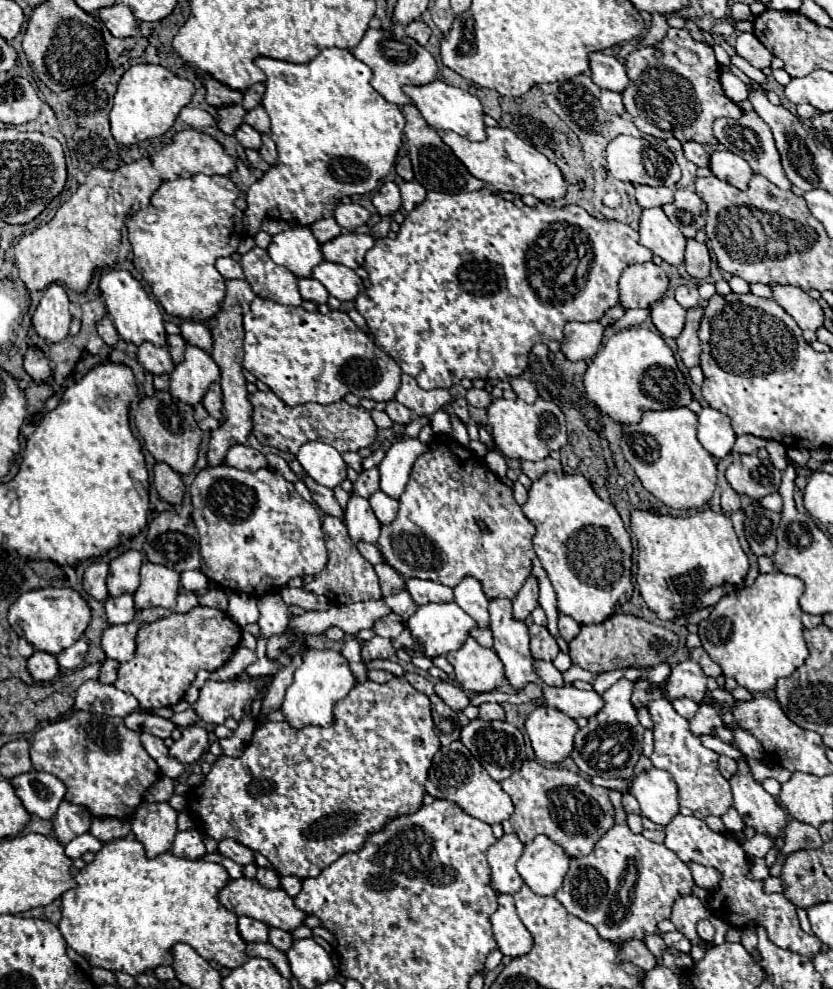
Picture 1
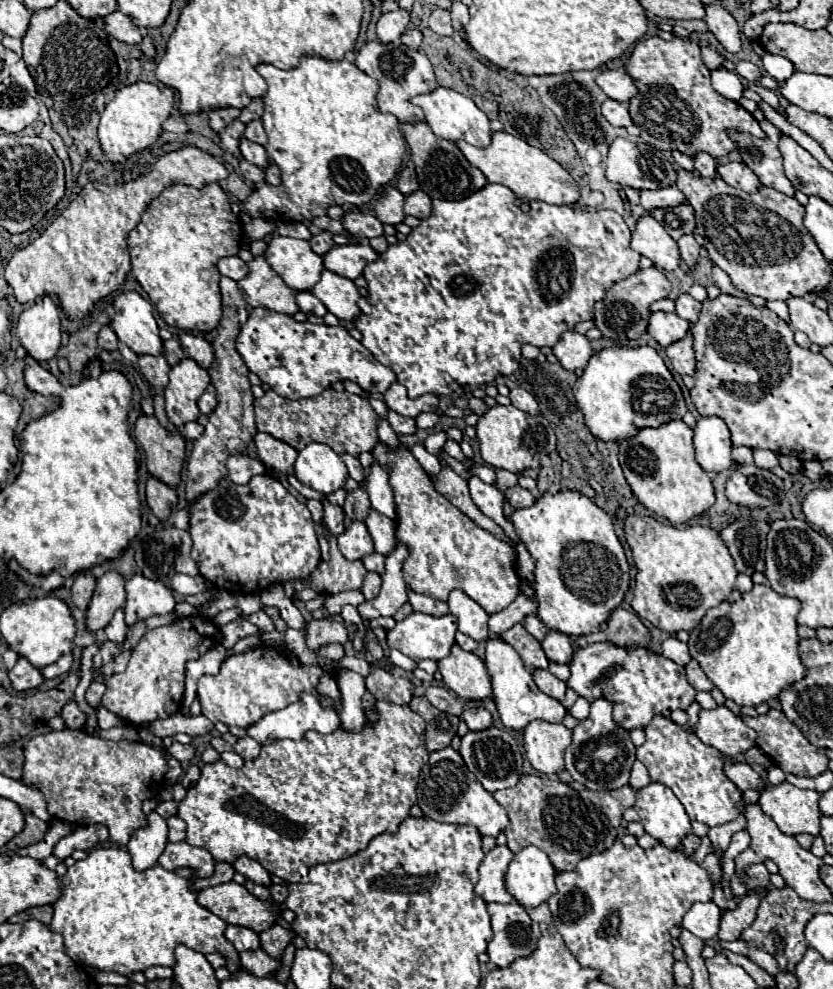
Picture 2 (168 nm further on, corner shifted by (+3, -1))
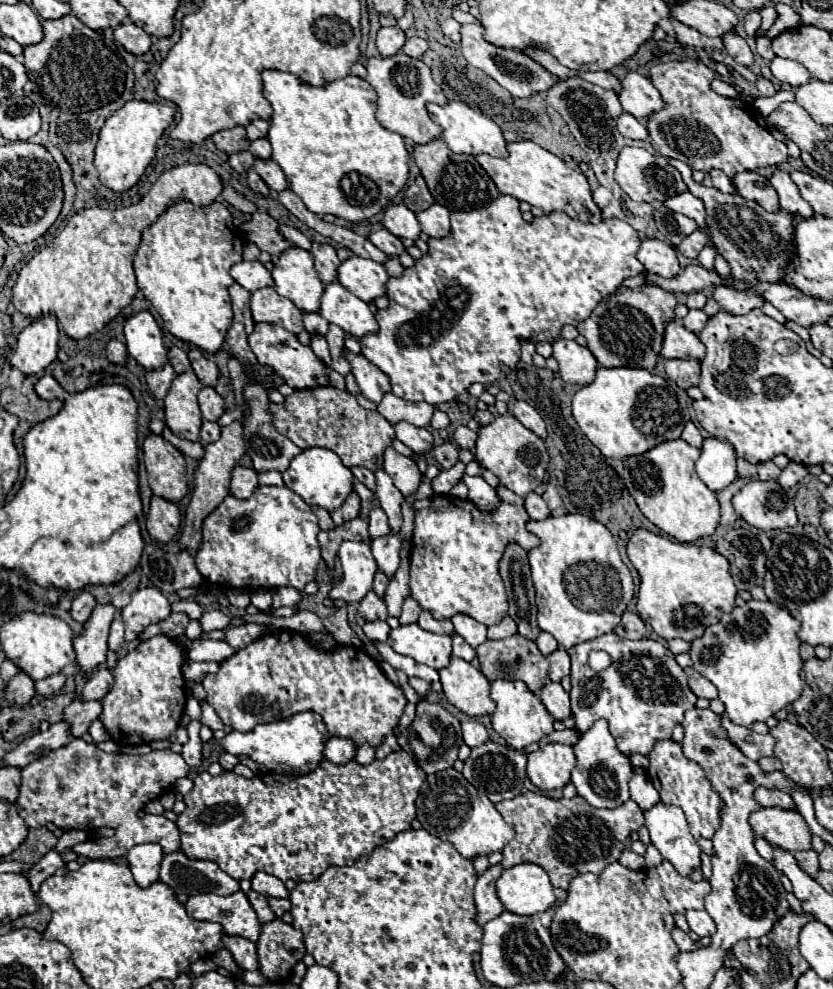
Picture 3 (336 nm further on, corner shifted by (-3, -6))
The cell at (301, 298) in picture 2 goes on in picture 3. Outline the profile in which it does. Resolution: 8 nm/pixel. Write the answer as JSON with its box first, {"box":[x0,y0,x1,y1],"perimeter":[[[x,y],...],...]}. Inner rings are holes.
{"box":[304,312,328,336],"perimeter":[[[306,312],[304,314],[304,328],[306,328],[306,332],[310,334],[310,336],[314,336],[314,334],[320,334],[320,336],[326,336],[326,332],[328,332],[328,322],[318,314],[318,312]]]}

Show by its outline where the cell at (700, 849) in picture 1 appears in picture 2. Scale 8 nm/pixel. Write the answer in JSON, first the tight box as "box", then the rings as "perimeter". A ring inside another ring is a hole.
{"box":[680,831,700,857],"perimeter":[[[692,831],[688,833],[688,835],[684,835],[684,839],[682,839],[682,847],[680,847],[680,853],[684,853],[686,857],[692,857],[694,855],[694,851],[700,847],[700,837],[698,835],[694,835]]]}

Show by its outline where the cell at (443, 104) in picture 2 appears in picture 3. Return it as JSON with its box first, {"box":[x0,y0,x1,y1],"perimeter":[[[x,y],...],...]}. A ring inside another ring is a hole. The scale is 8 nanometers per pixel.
{"box":[428,102,508,158],"perimeter":[[[448,102],[444,106],[436,106],[436,104],[428,104],[428,114],[430,118],[440,124],[444,128],[442,140],[448,144],[448,148],[456,154],[490,154],[490,156],[498,156],[498,158],[506,158],[508,150],[506,150],[506,140],[502,136],[500,126],[490,120],[488,116],[484,116],[478,108],[470,108],[464,102]]]}

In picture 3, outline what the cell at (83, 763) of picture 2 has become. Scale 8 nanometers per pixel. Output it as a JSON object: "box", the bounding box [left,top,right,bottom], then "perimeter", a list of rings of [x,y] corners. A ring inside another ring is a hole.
{"box":[16,738,188,860],"perimeter":[[[76,738],[66,746],[44,754],[22,770],[16,808],[28,828],[40,828],[48,822],[62,830],[76,828],[94,832],[102,826],[114,828],[116,856],[108,856],[108,860],[124,858],[134,844],[148,842],[160,844],[164,854],[172,854],[180,848],[180,832],[176,824],[164,816],[138,818],[138,812],[150,798],[158,798],[168,792],[178,778],[188,776],[188,770],[184,758],[172,750],[152,750],[144,756],[106,754],[96,744]]]}

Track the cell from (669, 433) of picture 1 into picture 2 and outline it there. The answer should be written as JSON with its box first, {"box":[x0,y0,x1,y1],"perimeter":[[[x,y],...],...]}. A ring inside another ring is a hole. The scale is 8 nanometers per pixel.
{"box":[620,419,716,525],"perimeter":[[[676,419],[660,427],[642,427],[636,435],[620,441],[620,465],[632,493],[650,511],[676,525],[702,515],[716,501],[712,479],[694,457],[692,437],[694,431]]]}

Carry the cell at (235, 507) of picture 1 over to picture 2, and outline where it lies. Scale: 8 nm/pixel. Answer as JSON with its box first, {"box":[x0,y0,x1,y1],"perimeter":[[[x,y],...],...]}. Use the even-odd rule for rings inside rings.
{"box":[190,475,320,595],"perimeter":[[[254,475],[250,483],[238,485],[224,477],[216,489],[200,495],[190,505],[190,535],[192,535],[192,559],[200,567],[200,575],[214,587],[234,595],[260,595],[272,583],[286,583],[304,579],[320,563],[320,545],[314,533],[314,521],[304,503],[288,493],[282,483],[268,475]]]}

